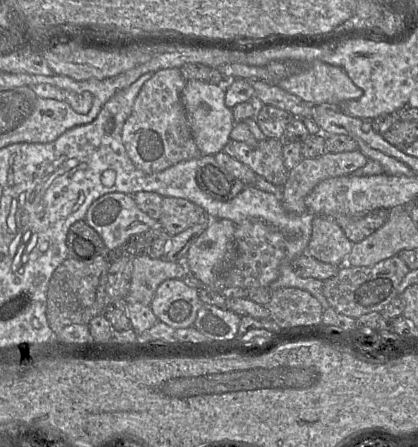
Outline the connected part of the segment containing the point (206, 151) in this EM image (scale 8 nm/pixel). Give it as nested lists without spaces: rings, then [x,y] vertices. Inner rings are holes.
[[[187,80],[181,99],[201,156],[215,155],[223,151],[235,125],[232,109],[225,105],[225,85],[210,84],[202,80]]]

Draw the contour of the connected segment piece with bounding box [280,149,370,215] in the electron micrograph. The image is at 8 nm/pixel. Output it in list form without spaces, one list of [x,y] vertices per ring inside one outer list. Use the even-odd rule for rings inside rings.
[[[359,150],[329,153],[325,152],[323,155],[316,158],[302,158],[302,160],[288,172],[286,183],[282,186],[280,191],[280,200],[283,208],[289,214],[301,215],[306,210],[306,197],[321,181],[352,174],[355,170],[365,166],[370,160]]]

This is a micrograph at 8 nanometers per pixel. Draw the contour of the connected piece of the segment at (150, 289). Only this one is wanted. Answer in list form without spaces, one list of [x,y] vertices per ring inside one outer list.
[[[146,254],[133,259],[131,288],[126,298],[129,302],[140,302],[151,306],[158,287],[167,279],[188,279],[183,262],[153,259]]]

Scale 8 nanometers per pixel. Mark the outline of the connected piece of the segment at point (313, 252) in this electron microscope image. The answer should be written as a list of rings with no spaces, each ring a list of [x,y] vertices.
[[[314,216],[311,239],[306,249],[308,255],[340,267],[345,264],[352,246],[353,243],[331,217]]]

